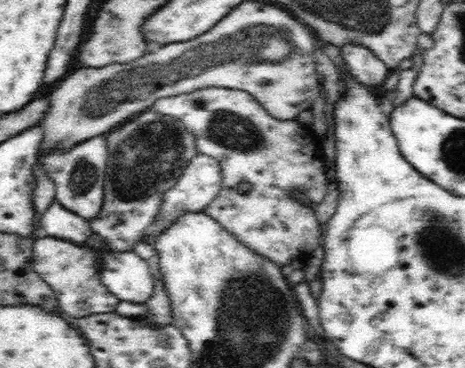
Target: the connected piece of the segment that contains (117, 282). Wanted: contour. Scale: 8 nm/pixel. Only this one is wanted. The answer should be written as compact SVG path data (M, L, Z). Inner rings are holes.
M132 252L101 253L101 282L120 301L144 304L152 295L154 272L151 261Z

